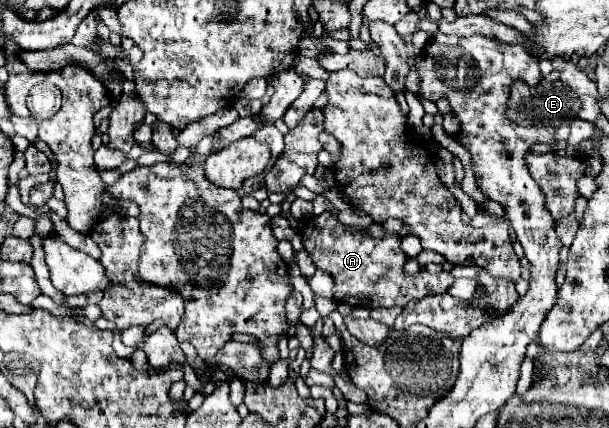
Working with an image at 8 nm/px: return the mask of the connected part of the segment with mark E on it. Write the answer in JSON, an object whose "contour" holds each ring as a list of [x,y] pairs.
{"contour":[[[552,71],[548,77],[542,79],[542,85],[530,89],[528,85],[522,85],[522,81],[514,83],[512,95],[510,95],[510,107],[508,107],[508,117],[522,123],[522,125],[568,125],[576,113],[580,111],[580,101],[578,95],[566,87],[560,81],[560,73]]]}

